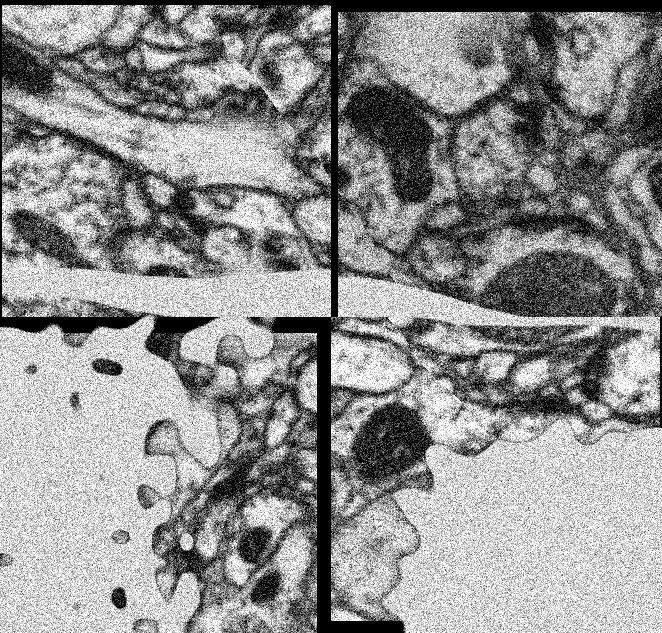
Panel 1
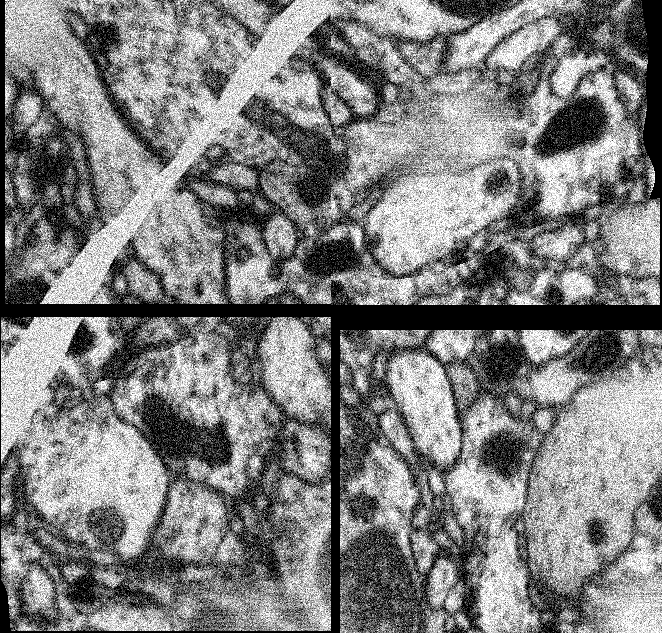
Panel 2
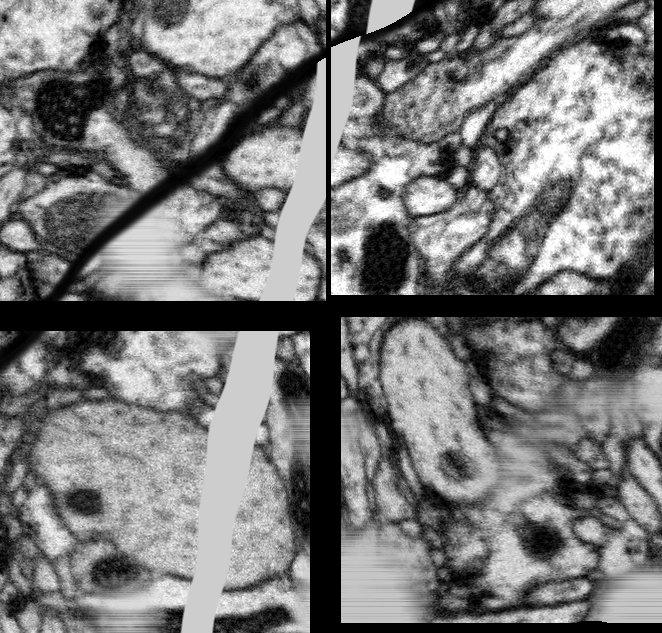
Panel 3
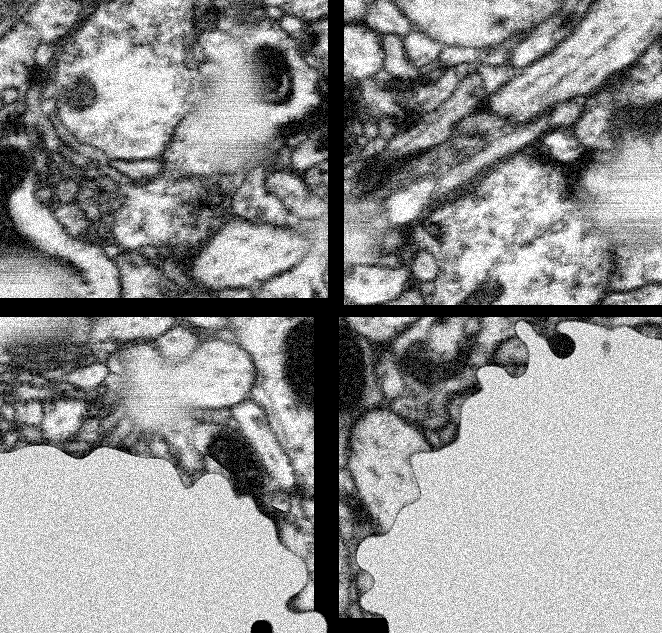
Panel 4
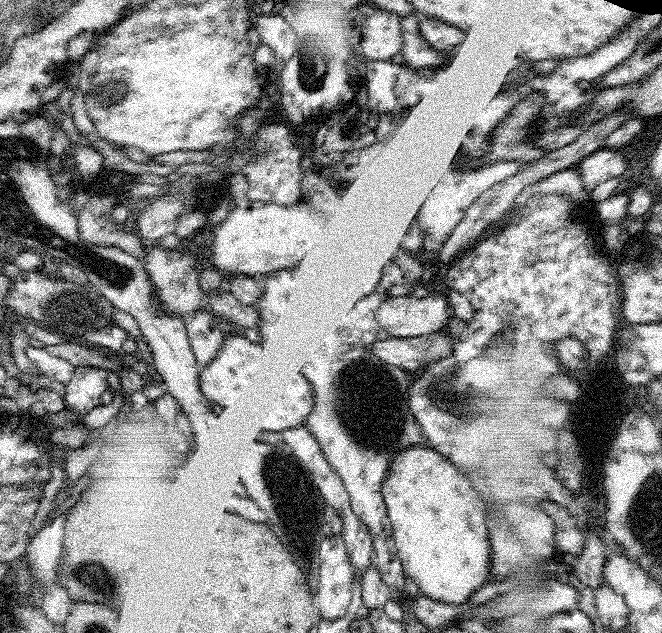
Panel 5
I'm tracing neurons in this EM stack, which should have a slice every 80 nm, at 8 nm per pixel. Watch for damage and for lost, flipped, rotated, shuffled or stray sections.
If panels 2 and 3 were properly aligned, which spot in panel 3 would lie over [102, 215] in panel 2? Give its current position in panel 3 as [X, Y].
[442, 63]

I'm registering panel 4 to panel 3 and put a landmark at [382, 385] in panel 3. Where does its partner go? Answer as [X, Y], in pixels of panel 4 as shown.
[346, 468]

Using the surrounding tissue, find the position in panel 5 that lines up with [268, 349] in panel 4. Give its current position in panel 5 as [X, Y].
[324, 378]

